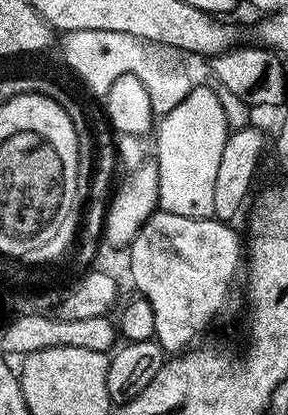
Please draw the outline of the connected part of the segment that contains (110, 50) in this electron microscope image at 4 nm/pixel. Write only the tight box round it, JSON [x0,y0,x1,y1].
[61,29,194,117]

